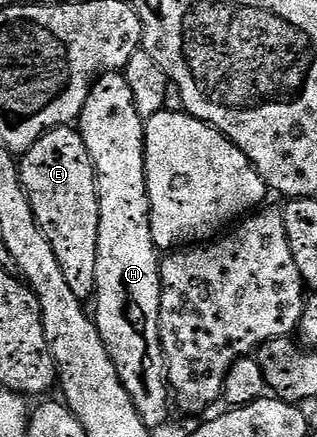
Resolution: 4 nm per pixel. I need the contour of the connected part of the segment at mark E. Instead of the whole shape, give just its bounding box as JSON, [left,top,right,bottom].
[19,128,99,299]

